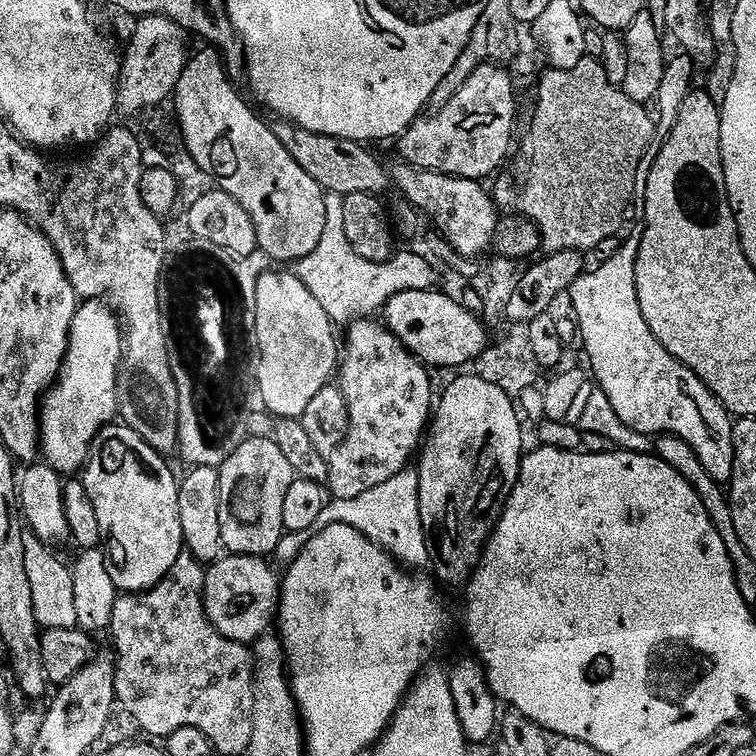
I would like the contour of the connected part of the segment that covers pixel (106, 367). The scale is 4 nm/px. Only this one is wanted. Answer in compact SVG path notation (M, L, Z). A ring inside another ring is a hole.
M90 300L76 309L72 333L68 339L68 353L55 384L48 389L40 409L40 435L42 456L50 467L61 474L76 474L87 465L100 432L117 419L120 399L116 393L116 381L120 375L120 363L124 361L126 345L122 335L122 321L107 303Z

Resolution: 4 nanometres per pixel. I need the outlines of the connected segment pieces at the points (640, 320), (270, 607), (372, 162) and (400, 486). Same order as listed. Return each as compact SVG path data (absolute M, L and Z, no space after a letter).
M633 234L605 264L598 265L593 272L592 269L585 271L571 286L572 308L580 323L584 352L588 355L587 367L598 388L610 398L615 413L626 425L653 438L663 435L682 438L682 442L686 442L690 450L698 454L698 462L706 466L706 474L710 474L710 478L714 478L720 485L727 485L734 474L733 417L728 409L720 405L718 397L689 368L682 366L682 362L678 362L678 358L674 358L670 350L666 350L666 346L654 338L654 334L650 334L650 326L646 326L636 289L636 259L639 249L640 237Z
M228 554L213 561L205 571L204 609L208 621L230 641L251 645L277 619L282 580L268 563L265 557Z
M277 119L271 125L272 133L286 146L290 158L318 182L325 192L333 192L346 197L350 194L370 194L380 196L390 188L390 172L372 152L367 152L363 143L354 140L339 140L326 134L314 134L305 128L297 128L295 124Z
M405 470L399 472L390 482L382 482L382 486L374 486L374 490L366 490L366 494L358 494L358 498L349 500L329 499L326 510L317 517L317 521L307 530L287 532L279 540L274 553L276 559L282 566L292 564L297 560L298 555L306 548L310 539L317 537L326 526L335 524L349 524L354 526L370 542L374 542L382 550L386 550L401 564L412 570L420 570L420 567L429 563L428 539L422 526L420 507L418 506L418 471Z

